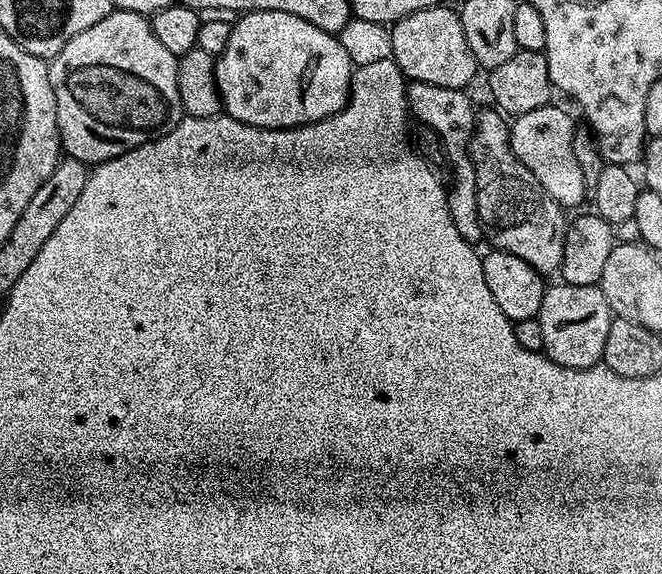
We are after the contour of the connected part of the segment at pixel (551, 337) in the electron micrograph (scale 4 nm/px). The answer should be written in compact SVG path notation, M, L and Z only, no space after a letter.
M556 282L553 288L552 285L545 287L538 315L544 355L558 362L558 366L593 368L604 359L606 336L610 331L613 317L612 307L606 302L606 294L602 294L597 285L570 286Z

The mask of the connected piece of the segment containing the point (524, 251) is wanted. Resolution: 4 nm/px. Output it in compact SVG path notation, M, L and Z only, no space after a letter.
M495 107L481 111L476 117L476 129L468 143L468 157L474 166L478 186L478 218L484 227L487 243L493 249L522 258L541 274L559 273L562 266L562 246L566 231L565 209L522 166L514 154L510 139L510 124Z

